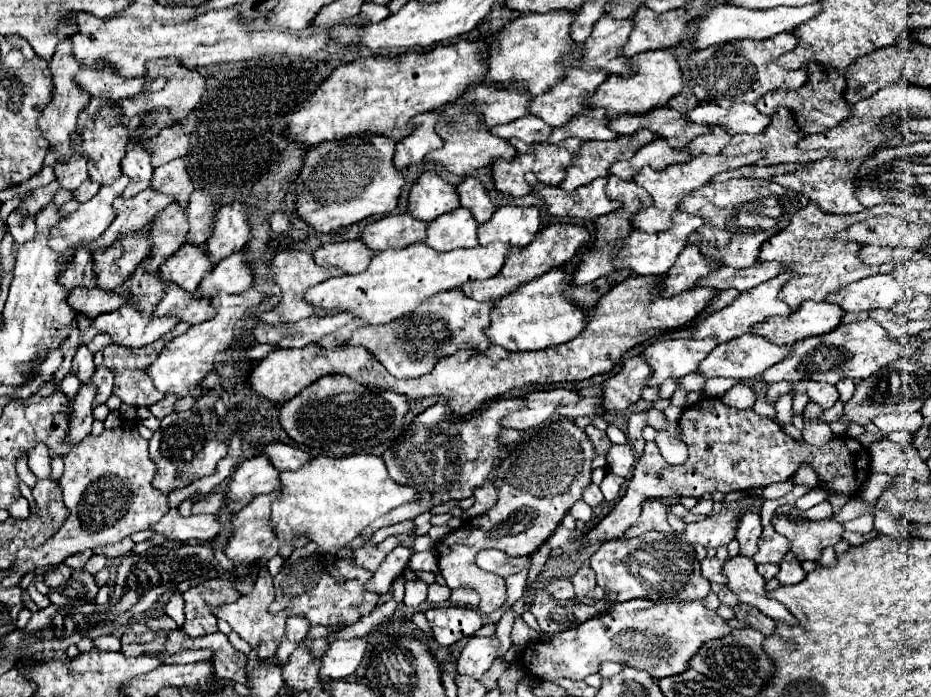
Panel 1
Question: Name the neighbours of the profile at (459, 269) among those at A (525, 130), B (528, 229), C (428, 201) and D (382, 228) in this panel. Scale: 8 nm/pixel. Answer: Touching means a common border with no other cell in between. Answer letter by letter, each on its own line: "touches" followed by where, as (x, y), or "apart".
A: apart
B: touches (496, 241)
C: apart
D: touches (399, 248)

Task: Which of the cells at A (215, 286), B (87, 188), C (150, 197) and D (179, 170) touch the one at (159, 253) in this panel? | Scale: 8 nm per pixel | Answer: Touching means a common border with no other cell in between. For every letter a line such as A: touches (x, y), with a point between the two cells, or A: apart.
A: apart
B: apart
C: touches (162, 210)
D: touches (180, 204)

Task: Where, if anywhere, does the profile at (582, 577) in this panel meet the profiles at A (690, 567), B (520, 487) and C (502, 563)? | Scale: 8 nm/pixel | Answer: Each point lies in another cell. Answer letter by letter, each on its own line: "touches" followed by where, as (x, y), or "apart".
A: touches (594, 572)
B: apart
C: apart

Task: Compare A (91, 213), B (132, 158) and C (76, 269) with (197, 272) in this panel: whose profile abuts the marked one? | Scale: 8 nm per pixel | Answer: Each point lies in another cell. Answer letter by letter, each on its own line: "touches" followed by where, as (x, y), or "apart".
A: apart
B: apart
C: apart

